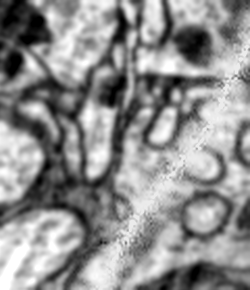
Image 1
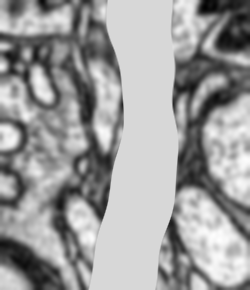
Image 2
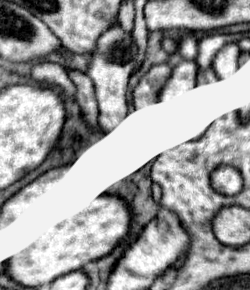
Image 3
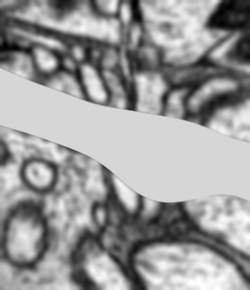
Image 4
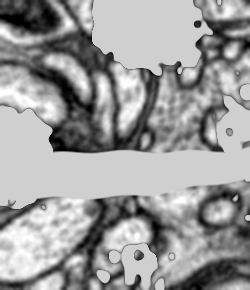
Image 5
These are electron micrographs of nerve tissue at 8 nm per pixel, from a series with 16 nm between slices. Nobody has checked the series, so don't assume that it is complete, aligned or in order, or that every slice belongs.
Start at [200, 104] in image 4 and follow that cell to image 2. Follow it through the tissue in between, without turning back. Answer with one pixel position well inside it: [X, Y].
[215, 83]

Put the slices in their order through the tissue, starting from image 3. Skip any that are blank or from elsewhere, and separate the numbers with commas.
3, 1, 4, 2, 5

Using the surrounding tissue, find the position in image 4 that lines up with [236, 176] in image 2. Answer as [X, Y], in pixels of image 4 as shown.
[240, 230]

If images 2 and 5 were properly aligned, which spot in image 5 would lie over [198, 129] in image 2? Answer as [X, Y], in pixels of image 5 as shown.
[75, 107]

